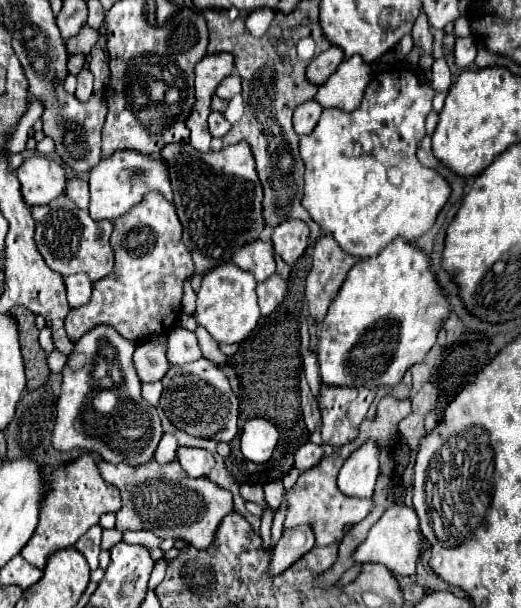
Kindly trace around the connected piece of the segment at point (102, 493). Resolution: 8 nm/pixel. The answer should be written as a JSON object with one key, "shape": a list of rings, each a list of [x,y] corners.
{"shape":[[[92,455],[78,457],[66,467],[50,473],[46,479],[50,479],[52,491],[44,499],[40,523],[36,527],[36,533],[32,535],[32,541],[28,541],[28,545],[20,551],[20,555],[38,569],[46,567],[46,561],[52,553],[72,547],[90,527],[98,525],[104,513],[118,513],[122,507],[120,491],[114,485],[106,485],[102,481]]]}

